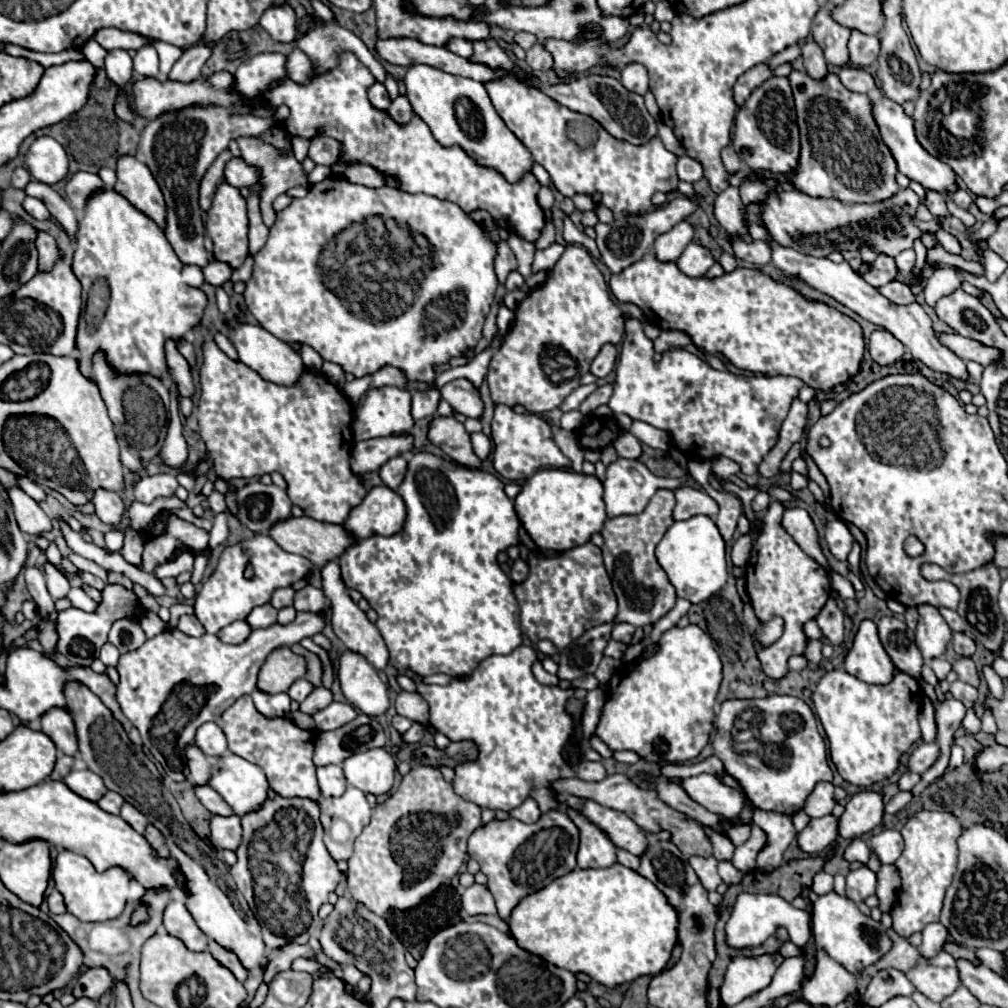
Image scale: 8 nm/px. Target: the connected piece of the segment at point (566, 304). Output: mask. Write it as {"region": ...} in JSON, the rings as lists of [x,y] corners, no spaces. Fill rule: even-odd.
{"region":[[[566,245],[566,251],[548,273],[542,291],[532,291],[516,309],[514,323],[502,341],[500,351],[492,357],[488,369],[488,387],[494,403],[504,403],[508,407],[520,403],[532,413],[546,413],[556,407],[580,385],[580,379],[590,371],[592,359],[598,355],[604,343],[618,343],[624,335],[624,313],[644,321],[642,311],[634,305],[616,303],[608,291],[608,285],[594,265],[592,257],[584,247]]]}

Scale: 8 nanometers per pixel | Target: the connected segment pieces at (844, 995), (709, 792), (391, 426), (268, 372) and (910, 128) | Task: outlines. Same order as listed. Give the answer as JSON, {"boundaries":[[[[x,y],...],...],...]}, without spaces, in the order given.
{"boundaries":[[[[824,949],[816,951],[816,969],[810,981],[802,987],[802,999],[818,1007],[836,1007],[858,991],[856,973],[846,971],[838,961],[828,957]]],[[[702,773],[690,779],[682,779],[682,787],[690,791],[692,799],[698,799],[698,803],[718,815],[724,815],[724,809],[730,811],[734,805],[740,807],[740,791],[722,785],[714,775]]],[[[402,387],[368,389],[352,419],[352,433],[356,441],[384,437],[412,429],[410,391]]],[[[250,323],[234,325],[228,331],[228,337],[230,337],[230,341],[234,343],[234,347],[238,351],[240,361],[244,365],[248,365],[252,371],[256,371],[262,379],[266,379],[270,383],[276,383],[276,385],[286,385],[286,387],[298,385],[298,381],[304,373],[304,363],[302,363],[302,357],[288,343],[280,341],[278,337],[268,333],[264,327],[250,325]]],[[[884,95],[874,99],[874,117],[876,123],[880,127],[880,135],[884,139],[884,143],[890,147],[900,173],[908,175],[910,179],[922,183],[926,189],[930,191],[938,191],[938,193],[954,193],[958,191],[958,183],[956,183],[956,173],[950,165],[942,163],[940,159],[932,157],[916,139],[914,135],[914,123],[912,119],[904,113],[904,109],[898,103],[890,103],[890,99],[886,99]]]]}

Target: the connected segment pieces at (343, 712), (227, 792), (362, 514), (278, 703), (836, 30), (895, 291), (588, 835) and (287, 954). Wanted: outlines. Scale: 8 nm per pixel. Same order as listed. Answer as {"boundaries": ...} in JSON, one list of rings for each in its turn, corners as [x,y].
{"boundaries":[[[[332,701],[328,707],[314,713],[312,717],[314,717],[316,725],[324,725],[324,731],[332,731],[332,729],[338,729],[338,727],[350,723],[356,715],[358,713],[356,713],[356,709],[352,705]]],[[[234,753],[216,761],[210,787],[218,791],[230,807],[234,807],[238,817],[260,809],[268,799],[270,789],[264,771]]],[[[378,485],[368,491],[364,501],[354,507],[344,527],[358,539],[372,535],[394,535],[406,521],[404,499],[390,487]]],[[[252,691],[250,693],[256,709],[264,715],[264,717],[288,717],[290,715],[290,697],[286,693],[264,693],[264,691]]],[[[822,7],[814,21],[812,21],[812,37],[814,41],[824,49],[826,61],[830,65],[846,65],[848,59],[848,37],[850,29],[842,27],[840,23],[834,21],[832,17],[832,7]]],[[[890,281],[890,283],[882,285],[882,287],[878,287],[878,291],[880,291],[886,299],[890,299],[892,303],[898,303],[898,305],[910,305],[910,303],[914,303],[914,295],[912,295],[910,287],[904,285],[904,283]]],[[[570,807],[566,813],[580,831],[578,867],[612,867],[616,863],[618,847],[610,841],[610,837],[596,823],[588,821],[578,807]]],[[[286,943],[278,949],[272,949],[270,961],[264,969],[264,983],[268,985],[272,981],[272,977],[280,971],[290,969],[292,961],[296,957],[304,957],[304,959],[316,959],[316,951],[310,945],[298,945],[298,943]]]]}

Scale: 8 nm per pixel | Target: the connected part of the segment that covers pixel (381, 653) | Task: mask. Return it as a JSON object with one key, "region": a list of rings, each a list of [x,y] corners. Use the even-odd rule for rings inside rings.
{"region":[[[336,561],[326,563],[326,567],[322,569],[322,589],[324,589],[324,595],[330,601],[330,609],[332,609],[332,619],[330,621],[332,621],[332,627],[334,627],[334,633],[338,635],[338,639],[342,639],[342,643],[350,651],[362,653],[378,671],[384,671],[386,665],[388,665],[388,649],[384,645],[384,639],[380,635],[380,631],[376,629],[376,625],[368,621],[366,613],[346,595],[342,575],[340,575],[340,567],[338,567]]]}

